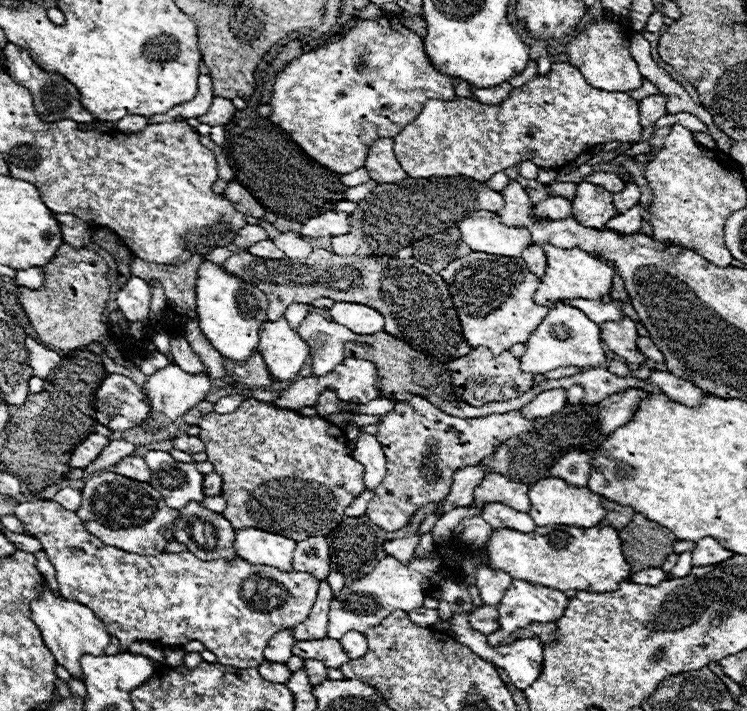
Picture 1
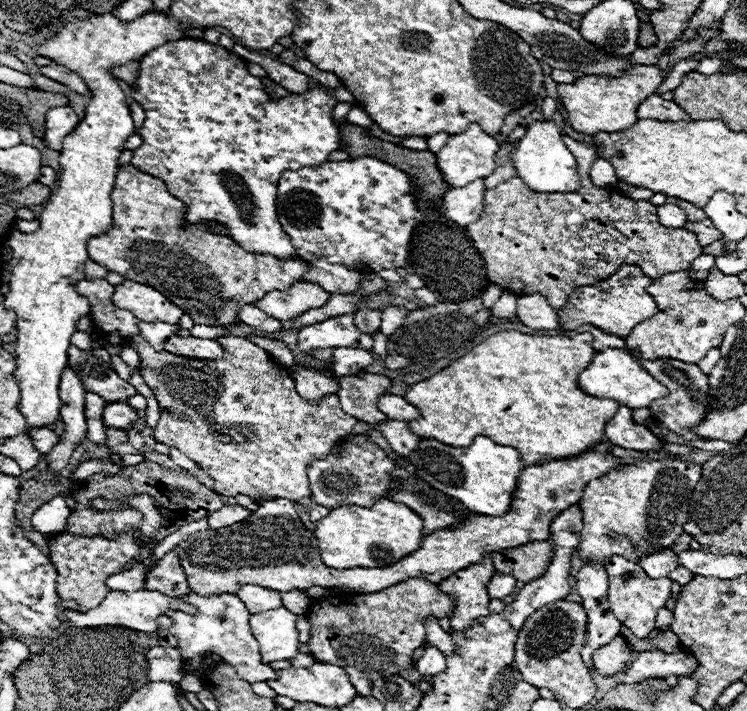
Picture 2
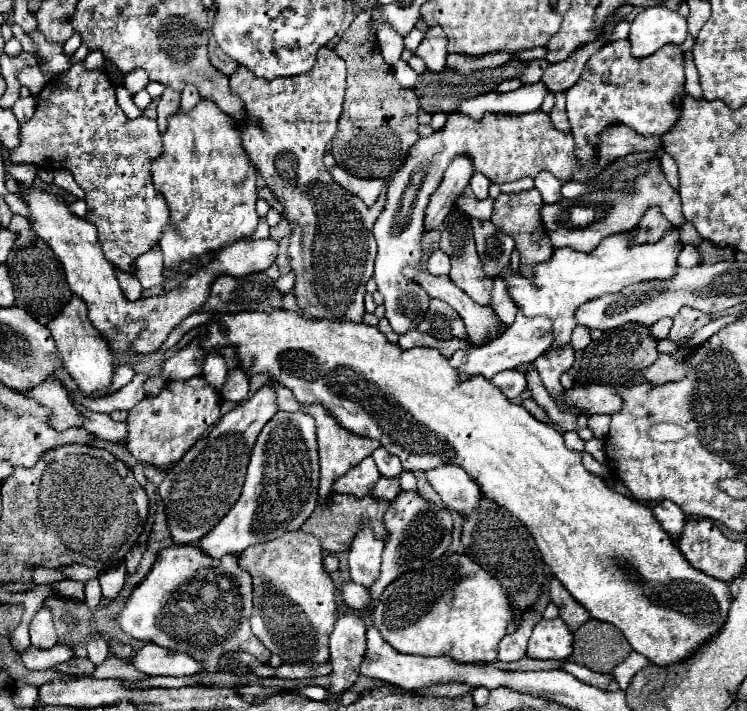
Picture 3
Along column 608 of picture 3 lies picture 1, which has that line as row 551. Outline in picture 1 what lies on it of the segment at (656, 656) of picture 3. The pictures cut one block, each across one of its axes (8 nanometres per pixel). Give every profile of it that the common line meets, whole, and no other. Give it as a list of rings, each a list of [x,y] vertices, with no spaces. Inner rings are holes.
[[[554,524],[536,528],[532,534],[500,530],[486,542],[490,566],[504,570],[516,580],[528,580],[554,590],[586,590],[586,592],[612,592],[618,584],[632,576],[632,568],[624,558],[622,540],[614,528],[568,528]]]

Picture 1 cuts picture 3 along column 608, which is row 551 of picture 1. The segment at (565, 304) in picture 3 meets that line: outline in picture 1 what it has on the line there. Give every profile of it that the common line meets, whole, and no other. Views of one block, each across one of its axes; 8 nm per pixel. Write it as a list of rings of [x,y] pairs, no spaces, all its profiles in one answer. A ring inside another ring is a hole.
[[[240,528],[236,530],[234,548],[236,554],[250,564],[264,564],[282,572],[290,572],[296,542],[258,528]]]

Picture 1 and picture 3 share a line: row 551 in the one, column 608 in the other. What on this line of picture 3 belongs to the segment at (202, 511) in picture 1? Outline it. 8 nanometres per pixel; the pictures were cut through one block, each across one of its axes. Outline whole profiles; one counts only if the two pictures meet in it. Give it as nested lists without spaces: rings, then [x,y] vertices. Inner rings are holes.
[[[652,156],[652,160],[648,160],[648,168],[646,174],[638,174],[632,192],[628,190],[598,190],[592,194],[582,194],[570,200],[560,200],[560,204],[546,204],[542,208],[542,220],[550,232],[550,240],[552,246],[562,248],[574,248],[580,252],[588,252],[592,248],[596,248],[602,238],[616,234],[616,232],[630,232],[636,228],[636,224],[642,220],[644,212],[652,206],[658,206],[660,212],[666,216],[666,220],[674,226],[682,226],[686,222],[684,214],[682,214],[682,202],[678,192],[668,184],[666,174],[662,170],[660,158]]]

